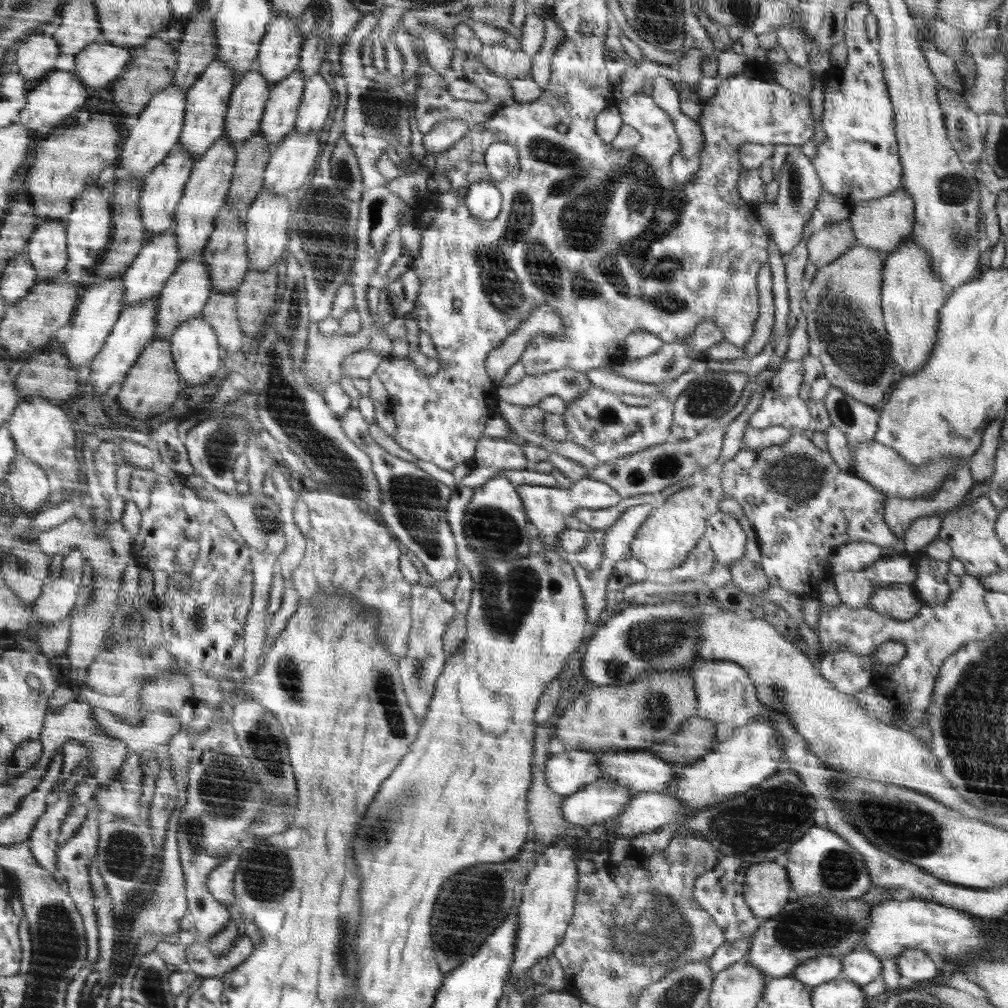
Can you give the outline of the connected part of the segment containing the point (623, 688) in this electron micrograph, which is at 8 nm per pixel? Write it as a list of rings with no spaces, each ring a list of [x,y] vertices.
[[[693,670],[654,671],[626,685],[587,687],[557,720],[556,740],[563,741],[566,751],[644,750],[676,735],[687,719],[698,716]]]

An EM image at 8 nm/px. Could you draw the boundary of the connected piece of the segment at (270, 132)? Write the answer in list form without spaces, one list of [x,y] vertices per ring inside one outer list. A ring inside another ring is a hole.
[[[295,70],[286,79],[275,83],[267,100],[259,132],[272,144],[271,149],[283,142],[295,128],[299,108],[306,88],[306,76]]]

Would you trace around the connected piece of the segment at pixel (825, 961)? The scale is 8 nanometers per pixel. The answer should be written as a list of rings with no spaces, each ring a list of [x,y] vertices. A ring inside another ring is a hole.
[[[830,955],[807,960],[800,968],[792,972],[796,980],[803,981],[804,984],[813,988],[835,980],[840,974],[842,974],[842,960]]]

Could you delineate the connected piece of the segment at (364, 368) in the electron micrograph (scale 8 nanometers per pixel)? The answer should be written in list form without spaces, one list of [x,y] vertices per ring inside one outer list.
[[[370,345],[362,348],[360,352],[346,356],[341,364],[340,385],[348,392],[354,405],[360,400],[361,392],[354,386],[354,379],[369,379],[375,374],[376,368],[383,362],[383,357],[376,356],[376,353],[370,350]]]

